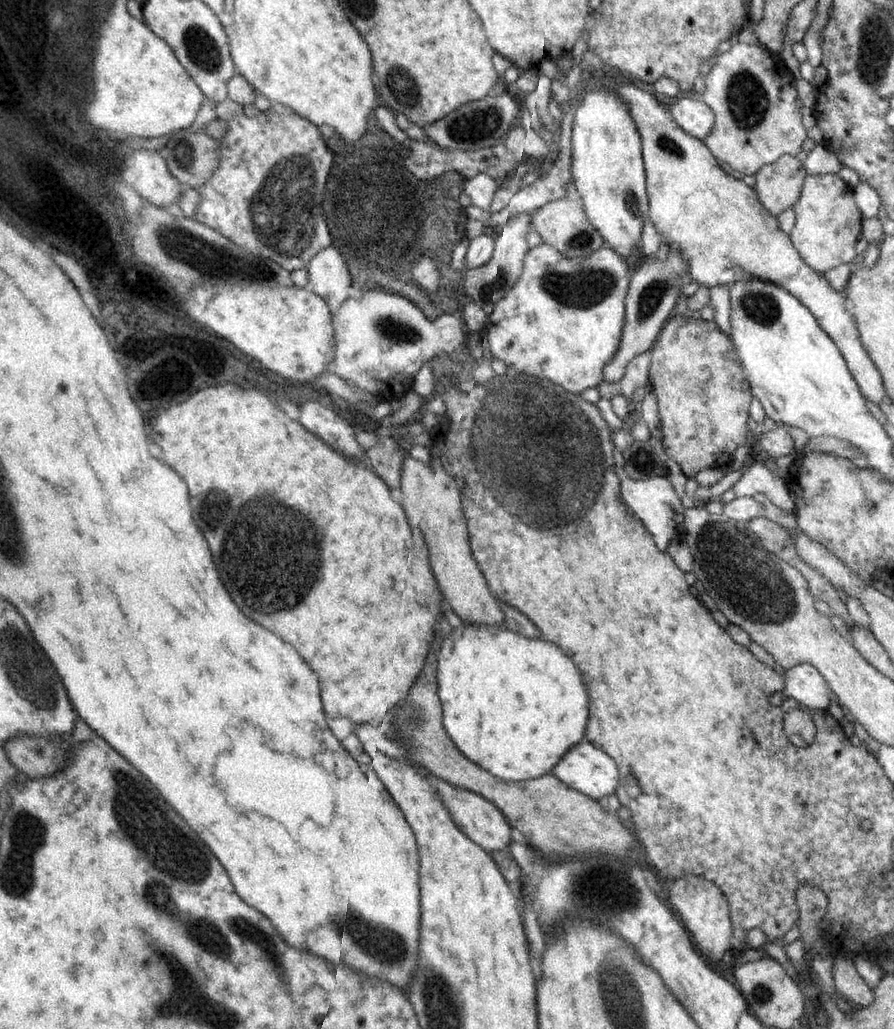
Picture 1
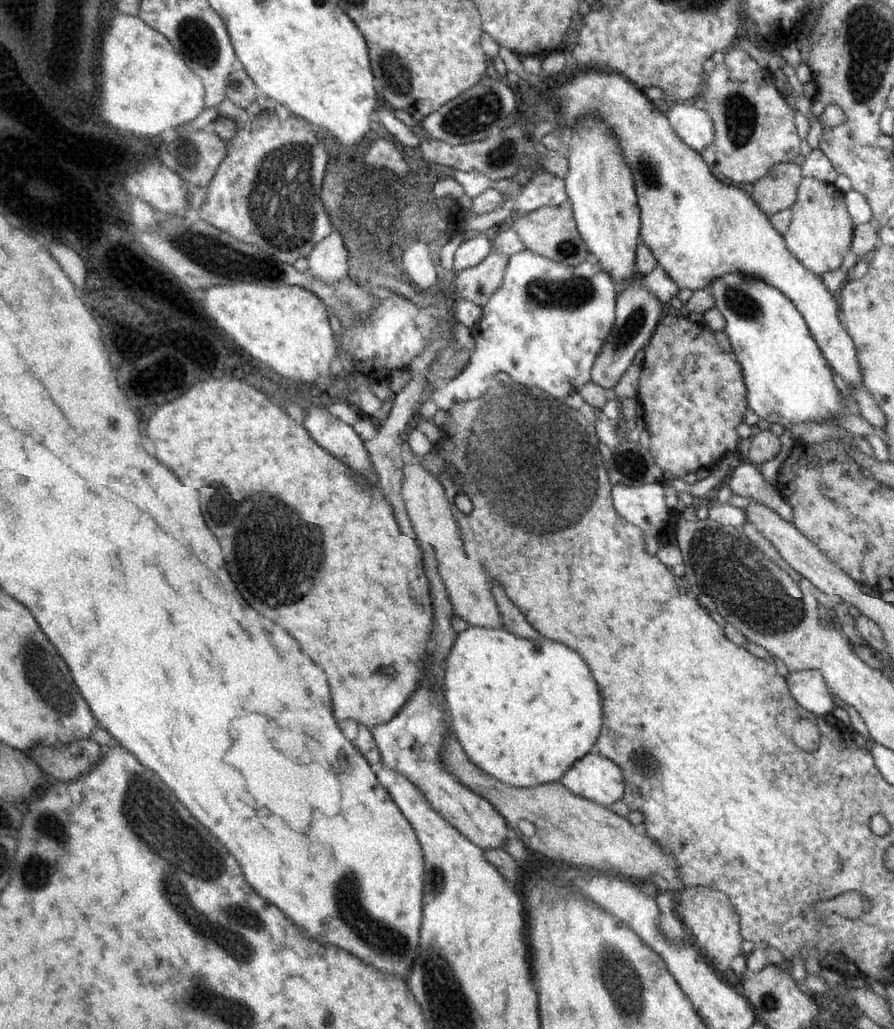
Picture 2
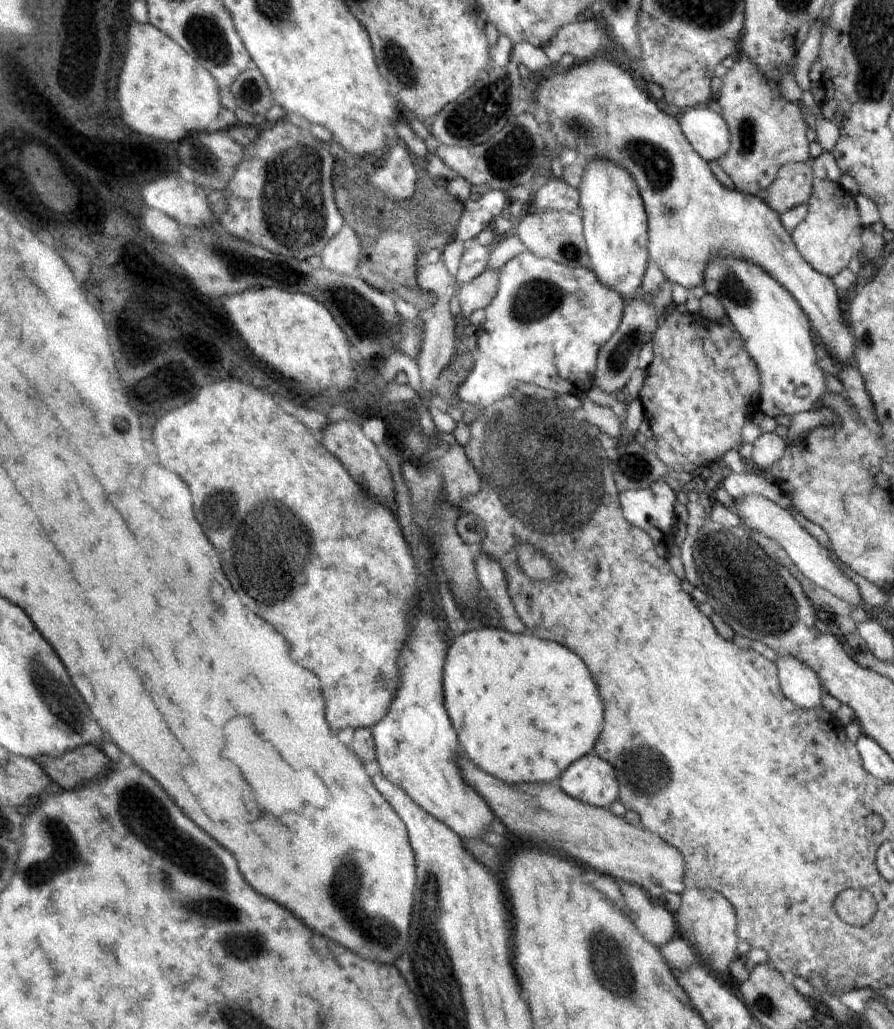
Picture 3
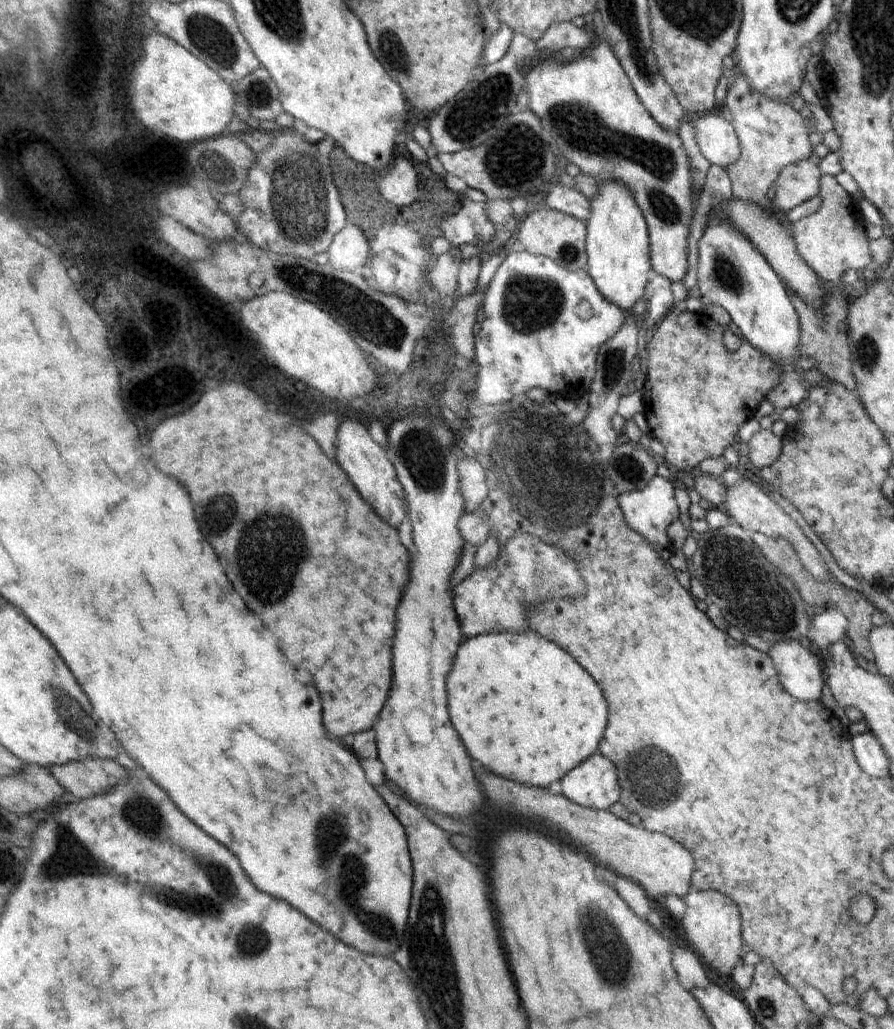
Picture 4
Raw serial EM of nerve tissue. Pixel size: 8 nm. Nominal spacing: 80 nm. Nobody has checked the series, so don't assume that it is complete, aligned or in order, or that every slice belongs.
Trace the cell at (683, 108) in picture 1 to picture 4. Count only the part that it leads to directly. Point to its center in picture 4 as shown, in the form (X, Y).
(717, 138)

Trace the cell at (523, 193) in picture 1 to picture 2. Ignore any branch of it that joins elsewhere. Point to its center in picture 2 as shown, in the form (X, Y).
(545, 190)

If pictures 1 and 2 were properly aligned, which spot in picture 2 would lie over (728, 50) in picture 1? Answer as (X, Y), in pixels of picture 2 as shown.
(720, 55)

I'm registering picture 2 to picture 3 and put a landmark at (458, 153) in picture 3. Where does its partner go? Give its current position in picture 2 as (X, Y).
(451, 152)

